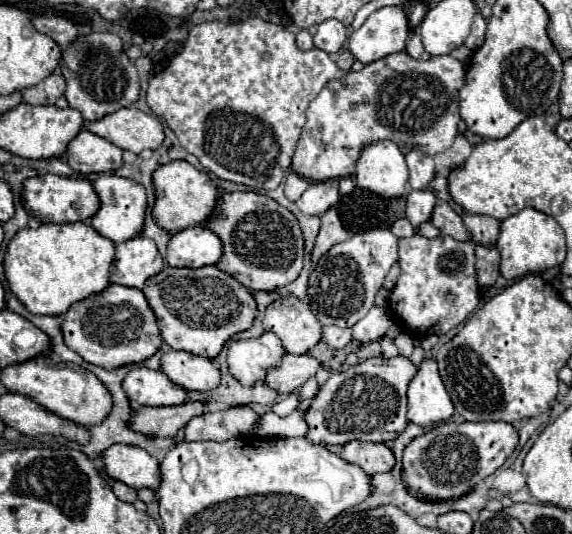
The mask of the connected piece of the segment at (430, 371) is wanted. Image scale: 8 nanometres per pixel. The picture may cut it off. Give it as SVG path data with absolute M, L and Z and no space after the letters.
M423 358L417 374L407 390L409 412L407 418L419 426L445 422L453 414L453 402L443 386L443 380L433 358Z

